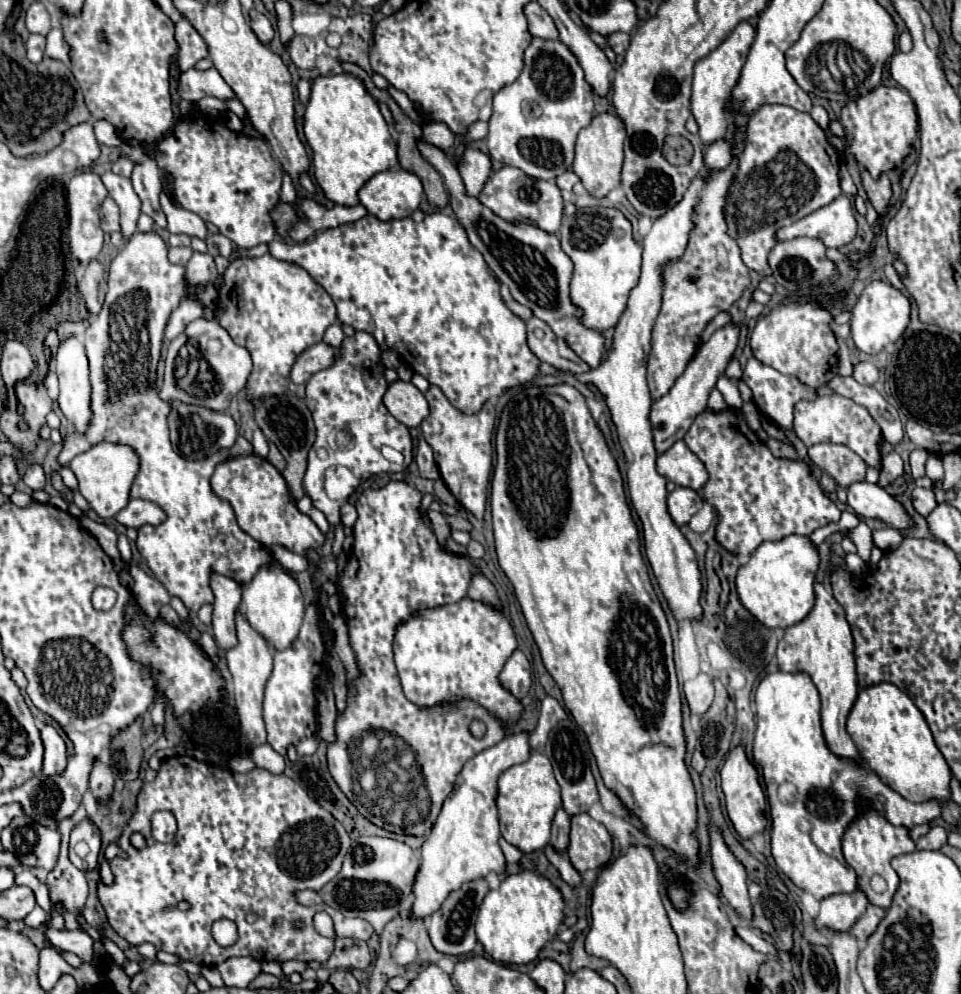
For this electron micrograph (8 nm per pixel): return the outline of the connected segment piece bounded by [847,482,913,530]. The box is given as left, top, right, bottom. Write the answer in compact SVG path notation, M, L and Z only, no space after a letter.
M857 482L847 488L847 504L855 514L863 518L879 518L895 530L913 526L905 508L889 496L881 486L869 482Z

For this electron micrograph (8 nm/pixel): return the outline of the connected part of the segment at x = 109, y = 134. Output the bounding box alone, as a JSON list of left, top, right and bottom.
[93,120,121,146]

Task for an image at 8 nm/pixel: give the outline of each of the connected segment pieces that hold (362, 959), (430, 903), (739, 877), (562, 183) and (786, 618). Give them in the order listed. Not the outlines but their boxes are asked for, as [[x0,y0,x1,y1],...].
[[309,938,371,970],[413,734,531,918],[711,826,751,918],[555,170,579,190],[737,534,819,628]]

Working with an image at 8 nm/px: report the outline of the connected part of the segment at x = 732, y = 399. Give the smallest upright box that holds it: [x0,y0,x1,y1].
[716,376,743,409]

